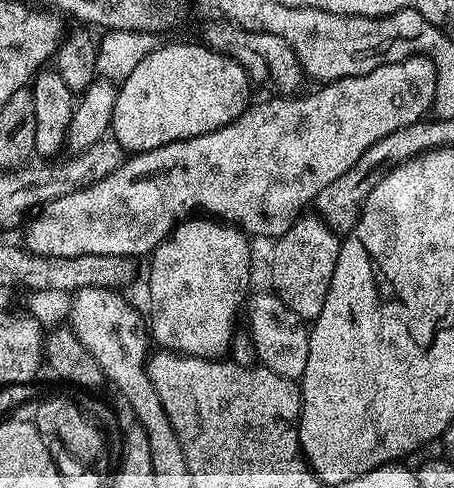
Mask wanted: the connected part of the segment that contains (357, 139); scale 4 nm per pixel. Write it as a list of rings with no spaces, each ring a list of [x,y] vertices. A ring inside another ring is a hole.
[[[413,55],[403,61],[385,63],[382,67],[377,67],[366,75],[334,79],[318,87],[321,88],[318,91],[311,92],[310,95],[301,93],[296,97],[272,97],[273,99],[267,100],[266,103],[254,102],[246,107],[244,113],[238,119],[223,125],[219,129],[208,131],[199,137],[180,139],[174,143],[163,145],[159,149],[138,151],[130,154],[125,162],[121,164],[121,167],[115,169],[115,173],[111,173],[107,177],[103,177],[99,181],[79,189],[75,193],[67,193],[63,197],[50,199],[48,203],[41,204],[39,210],[32,216],[34,219],[31,220],[32,218],[30,218],[24,224],[24,246],[32,251],[33,254],[42,255],[43,257],[79,257],[87,253],[127,255],[130,257],[138,257],[137,255],[148,256],[163,240],[169,238],[175,226],[175,220],[178,218],[176,215],[189,203],[189,191],[191,194],[197,195],[198,201],[209,210],[206,212],[210,216],[216,217],[218,220],[230,225],[240,227],[250,237],[258,235],[261,239],[276,241],[283,233],[287,233],[287,229],[291,229],[291,225],[295,225],[297,219],[301,218],[303,212],[308,208],[305,206],[308,203],[310,206],[316,200],[317,194],[322,189],[327,189],[327,185],[331,185],[331,181],[336,181],[338,177],[343,177],[343,173],[347,173],[347,169],[351,169],[351,165],[355,165],[355,161],[359,161],[359,157],[363,157],[363,153],[367,153],[367,149],[371,149],[371,145],[375,145],[375,141],[387,137],[387,133],[395,133],[395,129],[403,129],[412,123],[420,123],[426,118],[427,112],[433,105],[435,89],[437,88],[437,74],[435,73],[435,65],[430,59],[426,59],[424,55]]]

